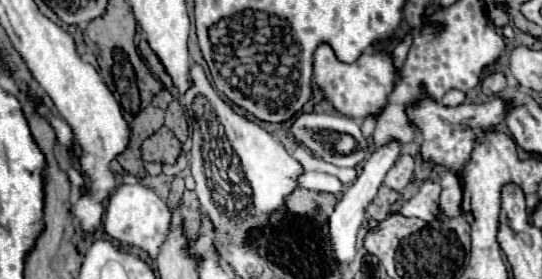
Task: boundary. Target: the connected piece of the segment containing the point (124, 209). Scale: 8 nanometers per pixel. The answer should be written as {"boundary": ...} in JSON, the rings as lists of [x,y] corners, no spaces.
{"boundary":[[[119,184],[115,192],[109,196],[105,216],[103,216],[105,232],[125,244],[137,246],[149,254],[149,258],[159,256],[159,248],[171,230],[171,210],[165,200],[161,200],[153,190],[141,184]]]}

